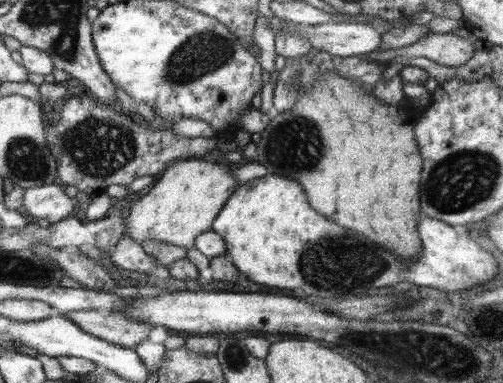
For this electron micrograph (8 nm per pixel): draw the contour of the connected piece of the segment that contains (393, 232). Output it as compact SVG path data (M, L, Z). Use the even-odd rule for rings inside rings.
M322 72L312 86L305 87L298 95L294 108L285 112L272 113L270 123L260 133L261 139L257 143L255 160L259 163L263 162L263 166L268 167L268 172L289 174L289 178L295 178L307 190L307 200L311 202L311 206L315 206L315 210L319 210L319 214L327 214L327 218L335 218L335 222L339 222L339 226L357 230L359 234L367 236L381 248L391 250L391 254L395 254L395 258L415 260L423 250L421 235L418 233L418 220L421 216L421 210L419 210L419 184L422 183L421 162L424 162L424 159L419 151L417 136L414 134L414 122L418 120L419 113L415 112L415 108L411 104L413 101L407 99L407 101L391 106L381 102L374 96L373 90L362 86L361 82L354 82L354 79L346 78L345 75L336 72Z

